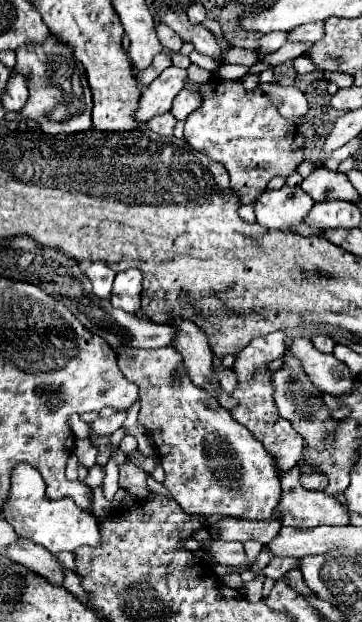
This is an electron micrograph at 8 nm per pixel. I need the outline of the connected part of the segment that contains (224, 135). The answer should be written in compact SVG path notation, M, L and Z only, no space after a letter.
M212 77L204 85L186 79L186 89L200 93L202 105L186 117L184 139L196 151L224 165L230 175L230 187L242 205L254 203L272 177L288 177L296 171L304 159L304 149L290 151L298 125L280 117L276 107L260 89L246 91L242 81L226 81L218 77Z

